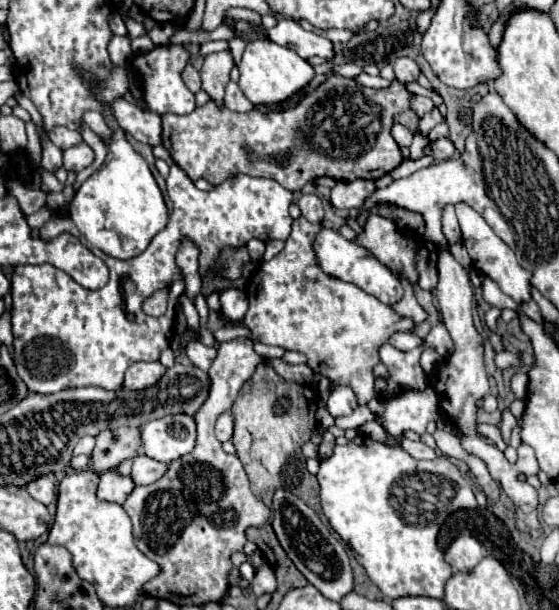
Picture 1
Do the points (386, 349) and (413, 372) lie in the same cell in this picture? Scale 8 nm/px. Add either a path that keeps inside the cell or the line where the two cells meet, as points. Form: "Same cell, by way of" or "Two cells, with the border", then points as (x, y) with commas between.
Same cell, by way of (399, 363)

